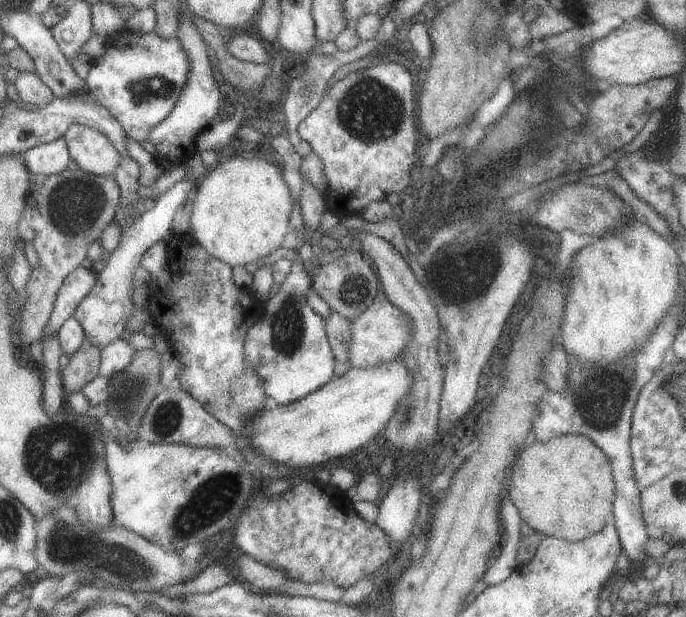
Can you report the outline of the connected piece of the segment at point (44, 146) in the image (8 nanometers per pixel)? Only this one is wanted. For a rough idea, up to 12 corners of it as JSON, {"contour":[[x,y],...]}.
{"contour":[[63,137],[23,153],[30,174],[52,175],[70,160]]}

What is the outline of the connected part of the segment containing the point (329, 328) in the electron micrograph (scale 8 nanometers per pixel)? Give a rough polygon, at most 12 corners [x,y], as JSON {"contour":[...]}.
{"contour":[[337,312],[322,318],[335,358],[333,378],[351,368],[347,359],[349,322]]}

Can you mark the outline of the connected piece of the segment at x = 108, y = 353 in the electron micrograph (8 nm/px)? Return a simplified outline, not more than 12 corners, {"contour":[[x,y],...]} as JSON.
{"contour":[[117,339],[100,348],[98,376],[115,376],[135,349]]}

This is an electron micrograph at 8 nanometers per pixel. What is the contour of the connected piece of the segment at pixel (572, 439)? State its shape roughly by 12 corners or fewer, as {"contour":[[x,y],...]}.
{"contour":[[586,436],[535,442],[508,468],[521,522],[577,542],[612,522],[607,457]]}

